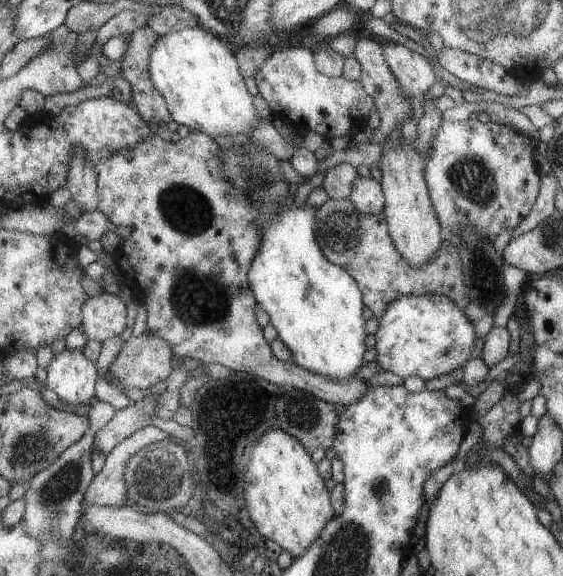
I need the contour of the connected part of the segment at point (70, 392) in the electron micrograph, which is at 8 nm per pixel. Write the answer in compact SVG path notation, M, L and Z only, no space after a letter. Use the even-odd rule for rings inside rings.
M64 348L51 359L45 370L45 387L55 391L67 406L89 404L94 396L97 366L86 359L80 348Z

